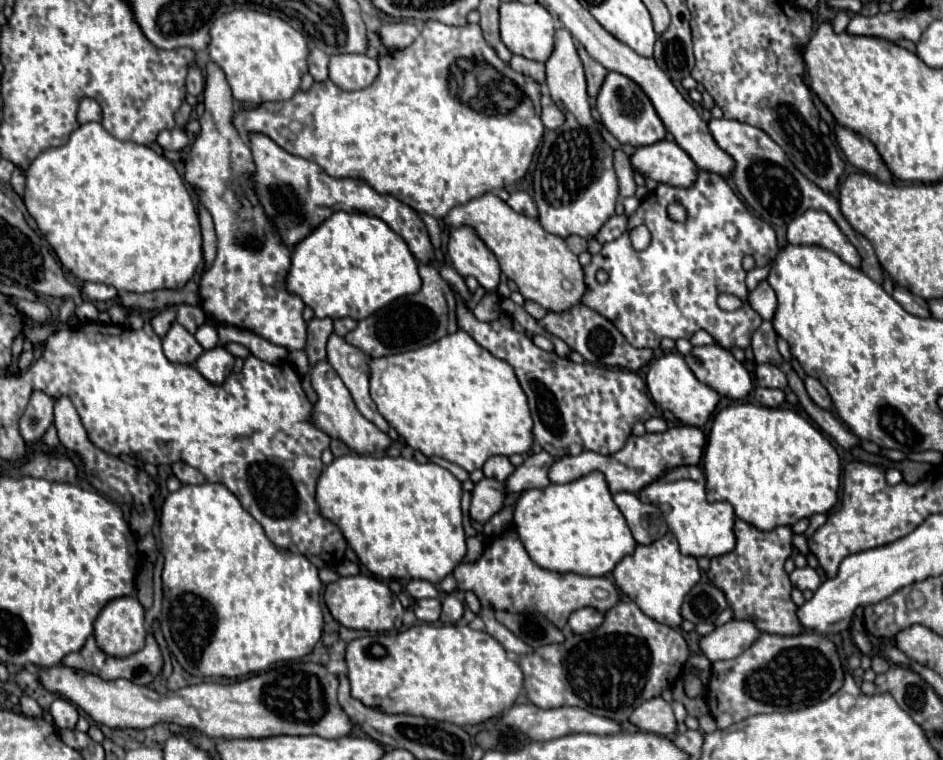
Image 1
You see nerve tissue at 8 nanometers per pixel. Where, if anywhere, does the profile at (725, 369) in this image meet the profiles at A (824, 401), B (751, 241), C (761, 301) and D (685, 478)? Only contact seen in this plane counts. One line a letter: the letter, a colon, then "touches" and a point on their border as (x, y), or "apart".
A: apart
B: touches (722, 347)
C: apart
D: apart

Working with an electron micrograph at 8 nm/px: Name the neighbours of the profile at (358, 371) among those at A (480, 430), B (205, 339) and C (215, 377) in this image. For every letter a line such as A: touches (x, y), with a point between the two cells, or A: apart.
A: touches (371, 396)
B: apart
C: apart

